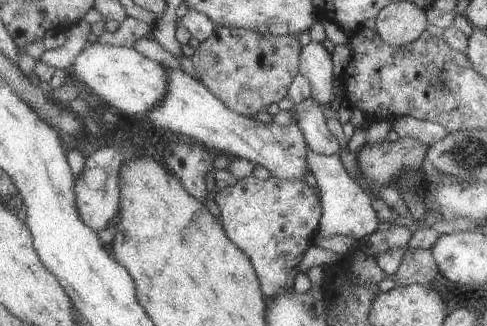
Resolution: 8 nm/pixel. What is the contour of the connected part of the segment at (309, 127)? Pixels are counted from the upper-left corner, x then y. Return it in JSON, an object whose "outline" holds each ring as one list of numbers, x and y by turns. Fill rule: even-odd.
{"outline":[[314,97,297,104,294,112,299,128,306,135,306,141,311,149,322,155,338,153,341,149,339,140,327,126,327,118,321,110,321,105]]}

